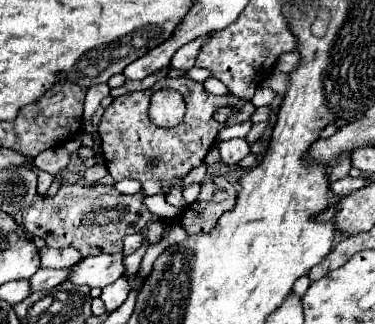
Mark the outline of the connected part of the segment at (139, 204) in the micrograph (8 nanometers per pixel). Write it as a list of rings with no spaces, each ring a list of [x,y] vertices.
[[[65,184],[55,196],[47,198],[37,198],[31,208],[23,210],[23,226],[31,236],[39,236],[47,242],[49,248],[77,248],[83,256],[97,256],[105,252],[121,252],[123,250],[123,236],[141,232],[149,222],[145,220],[147,206],[143,204],[143,192],[137,192],[133,196],[119,194],[115,186],[111,184]]]

